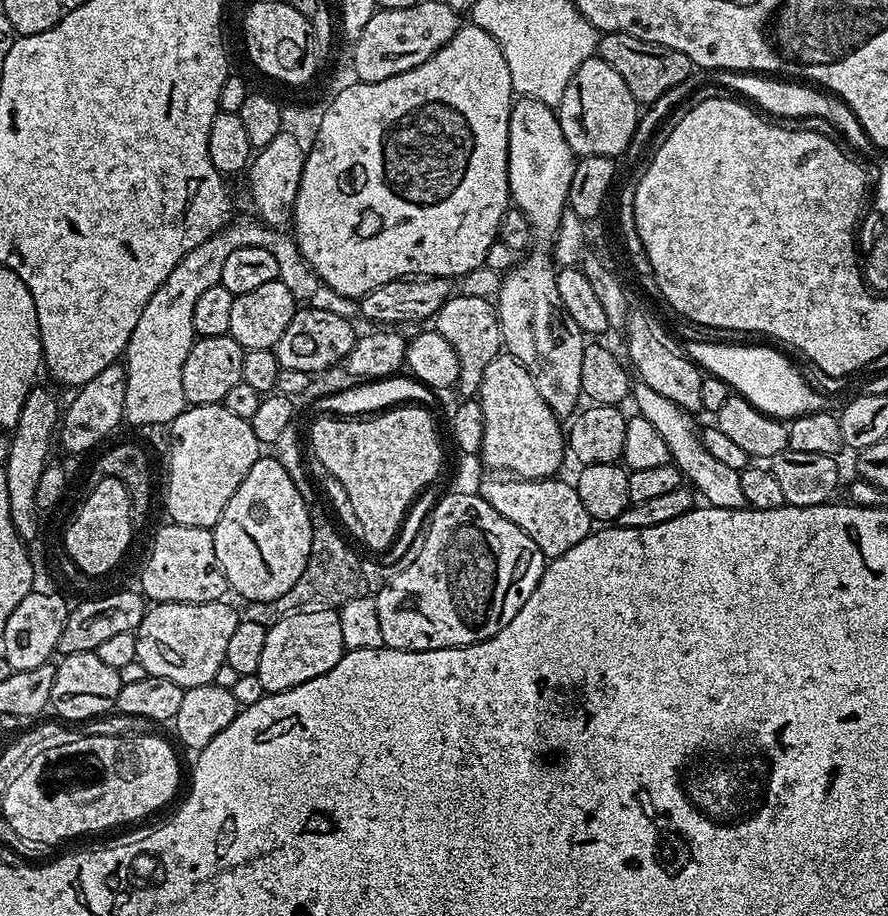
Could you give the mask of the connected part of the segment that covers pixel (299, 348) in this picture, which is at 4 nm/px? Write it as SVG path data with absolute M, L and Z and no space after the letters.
M297 307L294 318L290 318L290 326L286 326L286 334L276 343L275 354L280 359L281 368L302 370L309 374L324 372L327 368L339 365L350 354L356 345L358 332L344 316L331 312L328 308Z

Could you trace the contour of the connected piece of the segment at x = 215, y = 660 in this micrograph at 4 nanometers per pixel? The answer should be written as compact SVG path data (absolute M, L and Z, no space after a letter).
M224 600L214 602L198 602L187 604L186 602L174 602L173 604L153 603L147 609L142 622L136 628L138 638L138 654L136 660L142 662L142 666L149 676L158 678L170 678L180 688L193 688L203 684L213 683L218 674L218 666L222 666L226 658L226 646L234 630L240 625L241 617Z

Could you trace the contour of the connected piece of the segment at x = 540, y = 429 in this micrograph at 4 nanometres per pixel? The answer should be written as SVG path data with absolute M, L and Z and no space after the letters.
M501 354L494 358L494 362L490 362L490 366L486 366L486 374L482 374L482 382L480 383L480 391L478 393L478 399L480 402L480 409L482 410L482 418L484 419L484 429L482 430L482 446L478 453L479 459L484 459L484 464L496 474L507 474L512 478L519 478L521 480L547 480L549 478L555 477L556 472L560 468L560 463L563 462L564 456L566 457L566 432L562 427L561 421L558 419L557 415L552 412L550 406L542 400L541 395L538 392L536 386L534 386L534 381L530 374L525 368L523 368L513 356L507 354Z

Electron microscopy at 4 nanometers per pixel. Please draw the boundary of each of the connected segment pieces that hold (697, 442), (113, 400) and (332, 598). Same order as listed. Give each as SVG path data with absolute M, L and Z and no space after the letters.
M637 383L630 393L631 399L636 399L635 411L646 418L646 422L651 422L658 434L662 434L662 439L666 446L670 446L672 463L679 468L681 475L691 484L691 487L703 498L703 501L714 508L740 509L747 507L743 497L743 489L740 472L733 470L724 462L713 458L702 446L698 427L694 424L695 417L679 408L674 402L664 398L650 386Z
M117 362L106 366L102 374L90 378L90 382L79 385L73 398L62 412L62 427L58 432L58 444L68 452L88 452L95 444L100 444L126 416L128 391L124 385L123 363Z
M295 423L286 426L286 431L279 435L274 445L276 461L290 474L294 486L298 486L298 494L302 494L302 502L308 504L308 513L312 523L312 541L310 542L310 558L306 562L306 570L302 570L302 578L282 594L282 598L273 600L253 600L243 605L243 619L258 622L258 626L271 628L283 616L297 610L311 610L313 608L329 607L339 610L343 604L350 602L350 598L362 598L369 595L368 580L364 577L364 564L360 556L344 541L344 536L332 525L308 472L304 469L304 452L300 449L300 440L296 437L298 430Z

